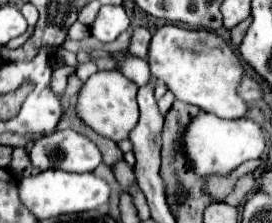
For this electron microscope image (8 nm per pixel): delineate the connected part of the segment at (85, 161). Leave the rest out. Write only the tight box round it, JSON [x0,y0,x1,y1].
[29,129,101,173]

